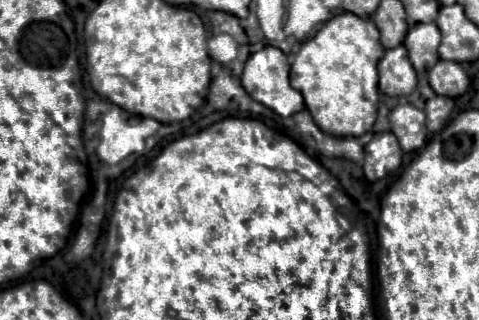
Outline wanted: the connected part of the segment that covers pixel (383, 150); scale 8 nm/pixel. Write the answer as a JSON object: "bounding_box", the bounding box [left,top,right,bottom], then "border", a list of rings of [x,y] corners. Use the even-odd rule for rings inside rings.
{"bounding_box":[363,132,402,180],"border":[[[392,132],[374,134],[364,152],[363,172],[368,180],[380,180],[402,164],[402,150]]]}

